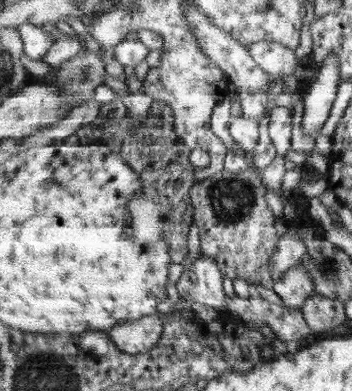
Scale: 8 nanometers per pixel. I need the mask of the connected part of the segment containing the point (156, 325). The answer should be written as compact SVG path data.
M161 314L130 320L112 329L111 341L122 351L136 355L152 351L165 332L165 319Z

